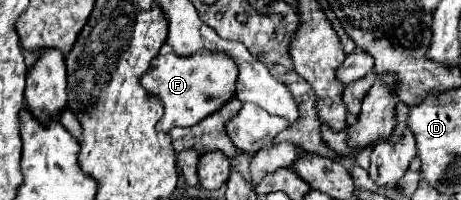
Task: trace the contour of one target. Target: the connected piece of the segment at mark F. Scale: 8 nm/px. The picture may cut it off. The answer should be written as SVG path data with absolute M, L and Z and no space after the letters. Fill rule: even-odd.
M203 49L203 53L193 53L187 57L179 57L177 53L155 57L141 83L163 101L165 113L157 123L157 129L169 133L173 127L191 127L203 117L215 113L215 109L221 109L235 95L237 73L235 61L221 51L207 53L207 49Z

